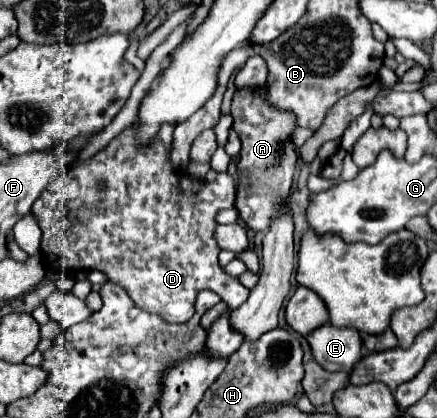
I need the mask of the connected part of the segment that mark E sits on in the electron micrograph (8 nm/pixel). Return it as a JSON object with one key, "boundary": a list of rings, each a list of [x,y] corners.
{"boundary":[[[324,324],[306,334],[312,358],[328,372],[350,372],[362,358],[362,338],[354,328],[334,328]]]}

